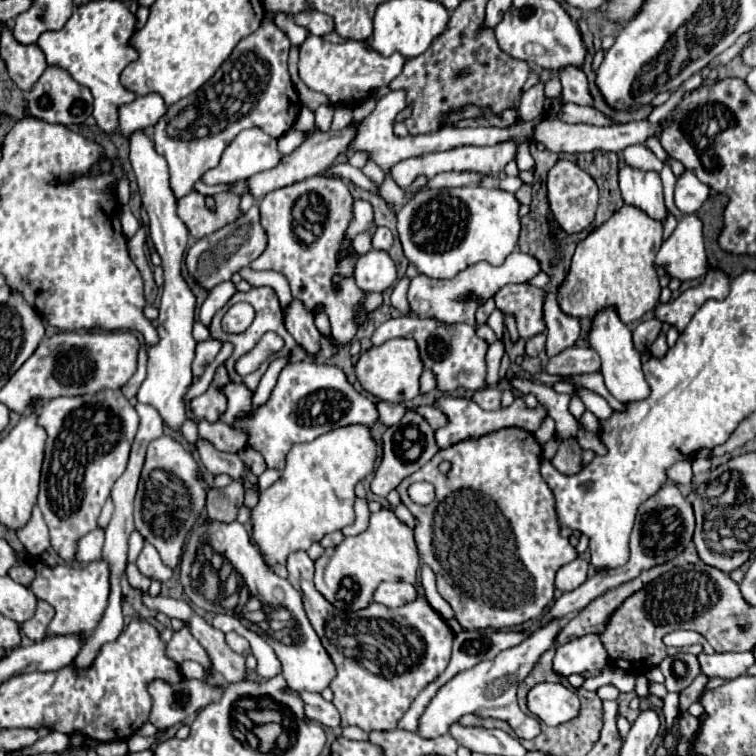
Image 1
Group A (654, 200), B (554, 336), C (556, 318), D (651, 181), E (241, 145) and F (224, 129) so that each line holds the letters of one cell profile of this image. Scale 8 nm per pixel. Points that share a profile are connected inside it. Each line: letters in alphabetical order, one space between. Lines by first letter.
A D
B C
E
F

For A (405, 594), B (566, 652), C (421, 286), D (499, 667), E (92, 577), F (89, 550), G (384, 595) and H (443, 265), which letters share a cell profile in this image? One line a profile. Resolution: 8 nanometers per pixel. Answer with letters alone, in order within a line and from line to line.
A G
B
C
D
E
F
H

